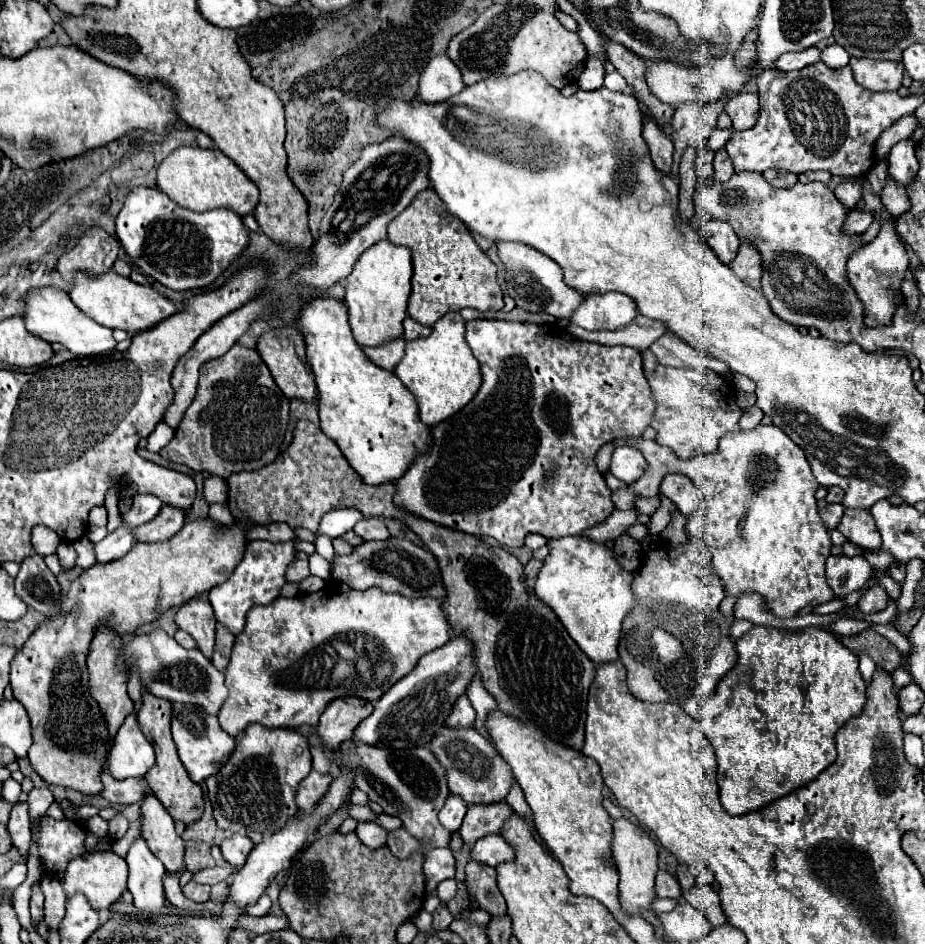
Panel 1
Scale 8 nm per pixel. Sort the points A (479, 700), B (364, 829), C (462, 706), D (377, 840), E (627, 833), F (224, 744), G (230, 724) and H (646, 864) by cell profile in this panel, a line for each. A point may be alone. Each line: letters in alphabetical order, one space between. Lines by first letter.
A
B D
C
E H
F
G

